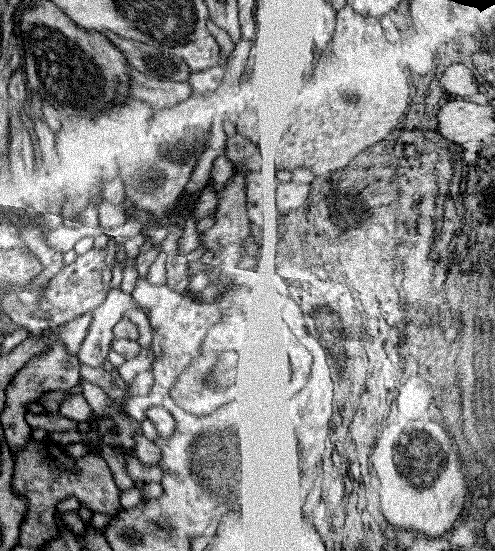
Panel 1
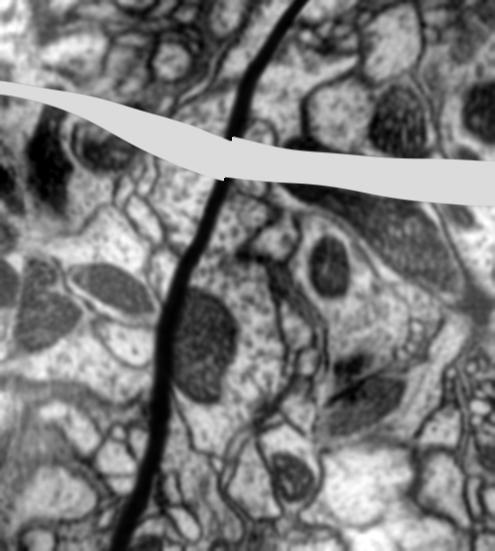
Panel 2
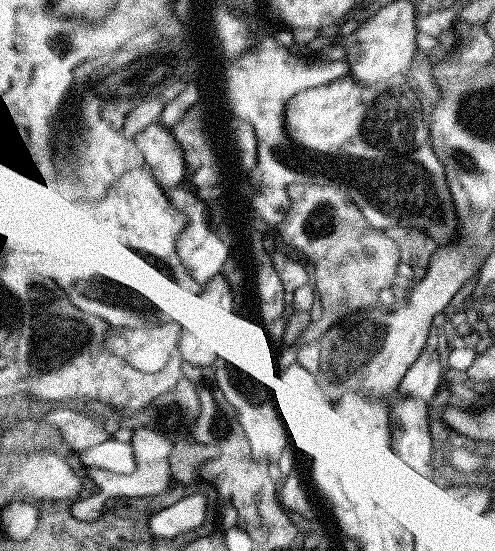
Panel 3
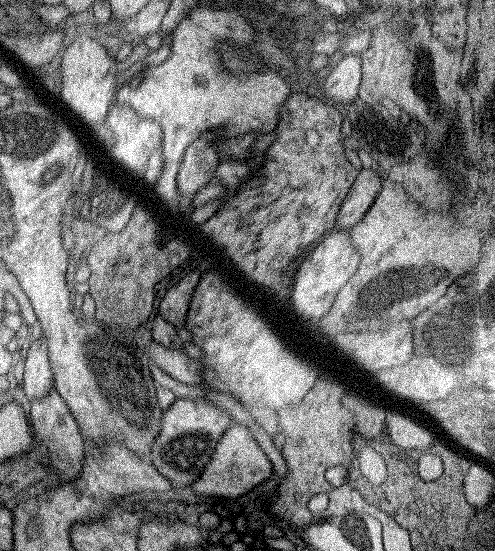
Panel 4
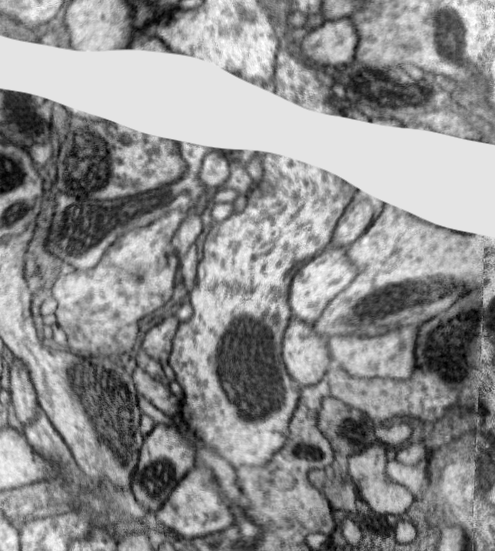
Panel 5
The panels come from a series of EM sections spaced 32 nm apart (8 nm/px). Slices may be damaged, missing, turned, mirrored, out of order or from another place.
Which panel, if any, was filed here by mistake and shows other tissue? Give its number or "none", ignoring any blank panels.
1

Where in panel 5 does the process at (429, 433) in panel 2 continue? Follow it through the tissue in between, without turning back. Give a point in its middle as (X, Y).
(22, 394)

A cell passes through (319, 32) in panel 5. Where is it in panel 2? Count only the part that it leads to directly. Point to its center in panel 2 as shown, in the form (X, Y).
(173, 62)

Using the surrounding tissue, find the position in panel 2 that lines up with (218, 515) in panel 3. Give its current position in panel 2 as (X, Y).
(159, 496)

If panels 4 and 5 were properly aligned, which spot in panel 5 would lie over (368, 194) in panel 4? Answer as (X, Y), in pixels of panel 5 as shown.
(365, 216)

